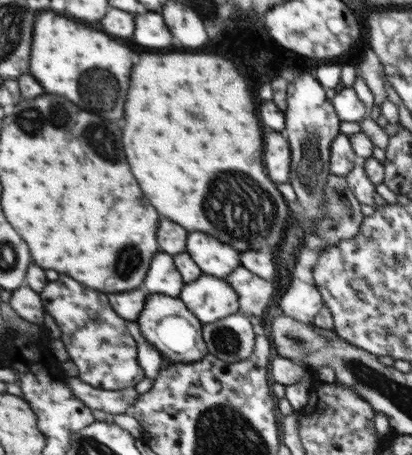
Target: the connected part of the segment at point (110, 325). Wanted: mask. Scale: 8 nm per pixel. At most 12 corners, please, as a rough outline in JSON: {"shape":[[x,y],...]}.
{"shape":[[59,276],[39,296],[79,379],[121,390],[145,378],[107,294]]}

